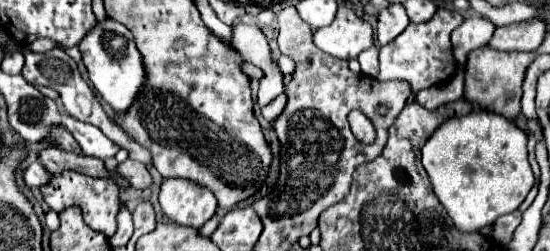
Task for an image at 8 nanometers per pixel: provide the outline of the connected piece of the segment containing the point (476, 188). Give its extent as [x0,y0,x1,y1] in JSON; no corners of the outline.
[422,110,534,232]

